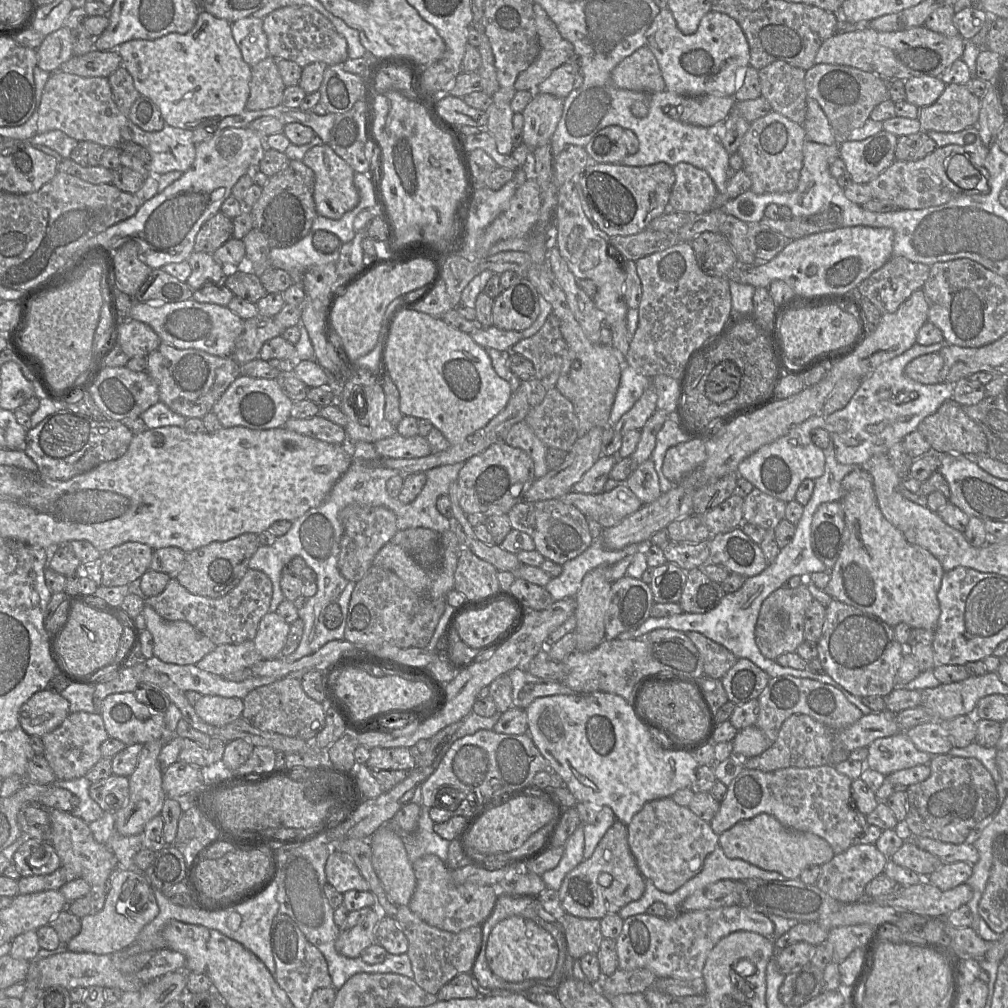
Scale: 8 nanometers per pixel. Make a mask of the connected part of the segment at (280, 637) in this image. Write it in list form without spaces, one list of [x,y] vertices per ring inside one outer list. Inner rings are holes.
[[[268,612],[261,619],[253,643],[264,660],[279,657],[286,643],[290,625],[275,612]]]

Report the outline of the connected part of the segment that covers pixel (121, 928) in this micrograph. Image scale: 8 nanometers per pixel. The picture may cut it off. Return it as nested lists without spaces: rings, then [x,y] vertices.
[[[119,867],[114,870],[108,880],[104,907],[99,912],[81,918],[81,931],[66,944],[67,950],[110,954],[134,944],[142,929],[159,913],[153,886],[146,878]]]

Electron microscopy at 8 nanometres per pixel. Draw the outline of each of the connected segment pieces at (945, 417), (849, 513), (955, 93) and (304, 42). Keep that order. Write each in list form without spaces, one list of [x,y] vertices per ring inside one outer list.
[[[953,399],[946,400],[935,413],[924,418],[918,431],[928,441],[932,451],[939,454],[987,454],[988,442],[984,431]]]
[[[862,467],[847,474],[842,482],[844,495],[840,499],[844,512],[844,544],[834,566],[829,569],[830,581],[824,589],[842,603],[874,614],[892,627],[906,623],[911,628],[934,630],[940,616],[937,598],[945,573],[939,560],[927,549],[909,542],[904,534],[882,514],[873,488],[871,474]]]
[[[949,84],[932,105],[919,109],[918,120],[922,127],[921,131],[955,133],[974,127],[979,118],[980,107],[980,98],[969,90],[968,85]]]
[[[286,6],[274,10],[263,18],[263,30],[267,36],[269,57],[285,59],[297,63],[301,68],[315,62],[323,62],[327,66],[342,64],[348,59],[346,39],[340,35],[333,24],[317,10],[310,6]]]

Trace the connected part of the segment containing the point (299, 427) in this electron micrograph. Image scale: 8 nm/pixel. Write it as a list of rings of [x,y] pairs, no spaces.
[[[320,416],[306,419],[289,418],[283,427],[316,440],[348,446],[345,428]]]

